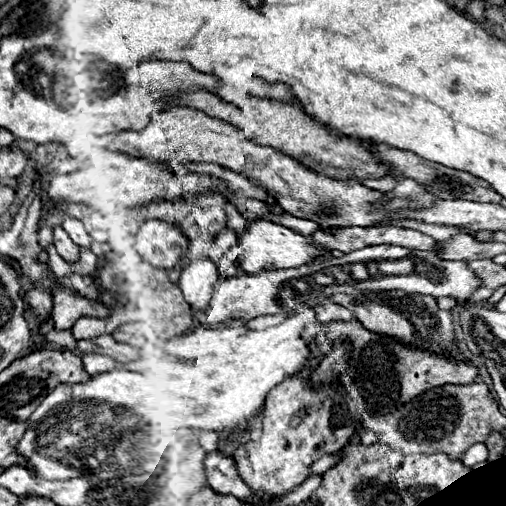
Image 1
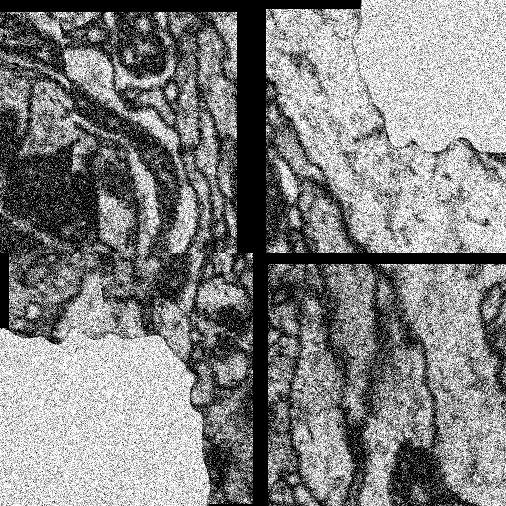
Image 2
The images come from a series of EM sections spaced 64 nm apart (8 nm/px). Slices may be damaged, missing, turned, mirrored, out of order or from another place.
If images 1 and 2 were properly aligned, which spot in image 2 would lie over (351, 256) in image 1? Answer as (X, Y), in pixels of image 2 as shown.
(182, 247)

